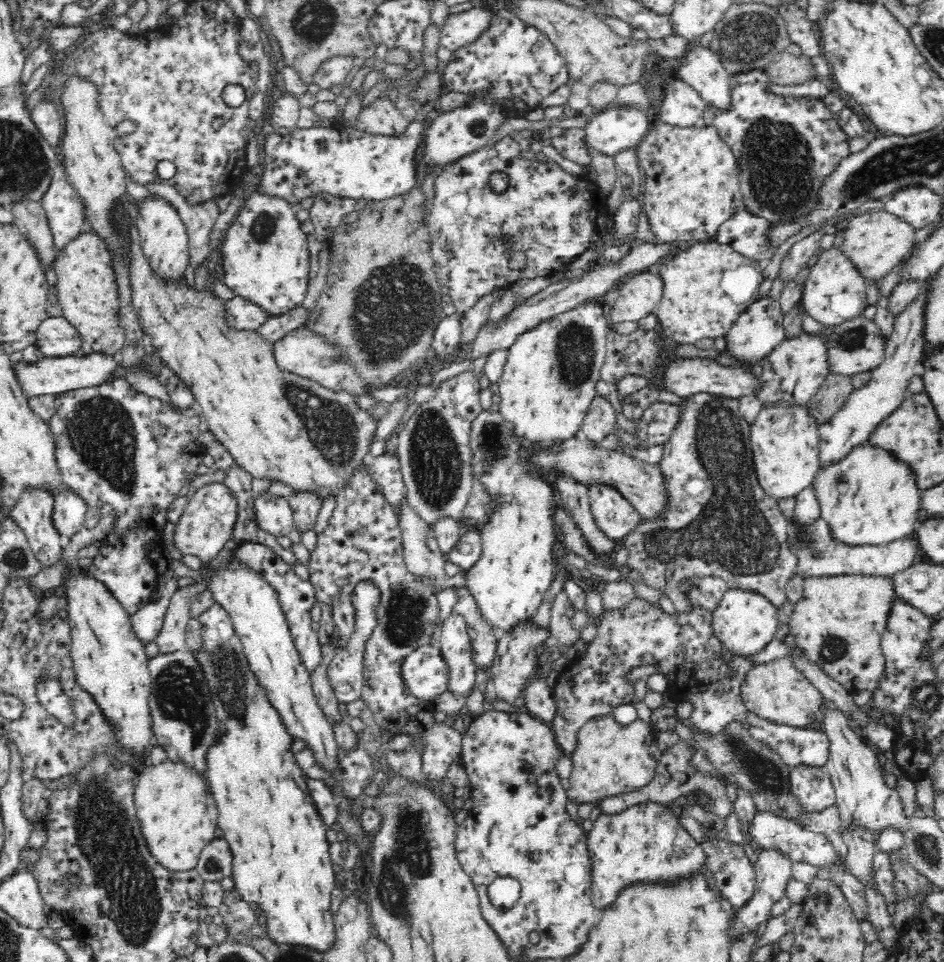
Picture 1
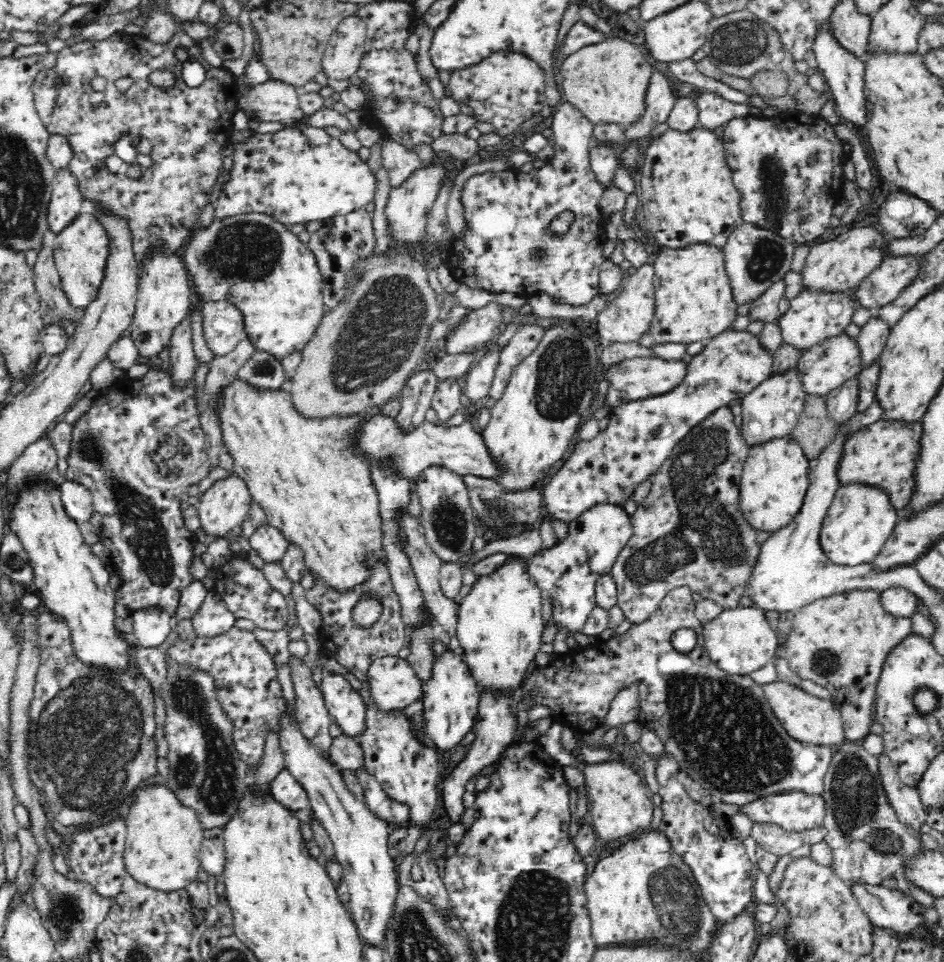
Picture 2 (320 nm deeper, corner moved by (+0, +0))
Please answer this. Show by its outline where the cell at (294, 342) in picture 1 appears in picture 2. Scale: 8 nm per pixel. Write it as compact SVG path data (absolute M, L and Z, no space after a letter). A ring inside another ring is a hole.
M259 350L238 370L238 377L262 389L280 389L286 382L286 370L276 355Z

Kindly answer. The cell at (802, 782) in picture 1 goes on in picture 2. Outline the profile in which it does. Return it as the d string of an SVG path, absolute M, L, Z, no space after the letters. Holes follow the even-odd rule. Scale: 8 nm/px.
M796 789L769 794L741 808L750 820L776 823L792 832L822 826L825 810L822 794L808 794Z

